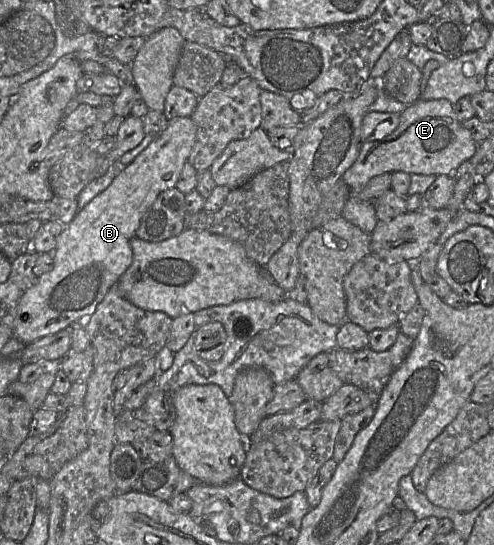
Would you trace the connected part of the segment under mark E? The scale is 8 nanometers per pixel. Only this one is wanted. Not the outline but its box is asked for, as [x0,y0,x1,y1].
[342,99,478,234]

